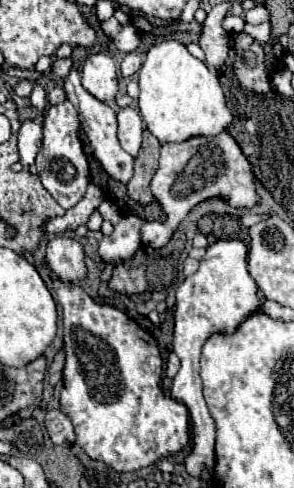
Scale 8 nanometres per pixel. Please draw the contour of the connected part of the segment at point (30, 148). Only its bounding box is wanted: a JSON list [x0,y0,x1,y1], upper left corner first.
[19,120,41,168]

